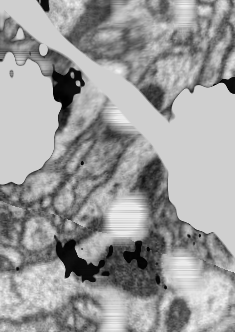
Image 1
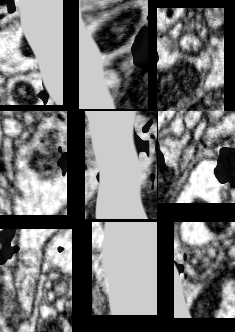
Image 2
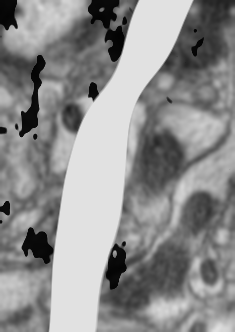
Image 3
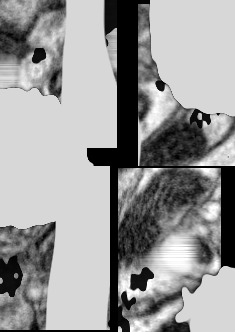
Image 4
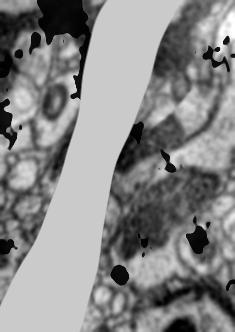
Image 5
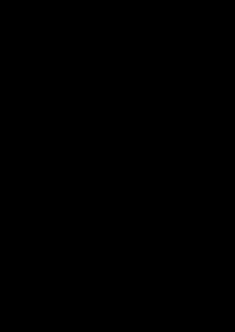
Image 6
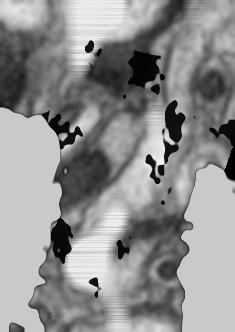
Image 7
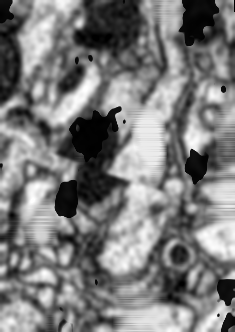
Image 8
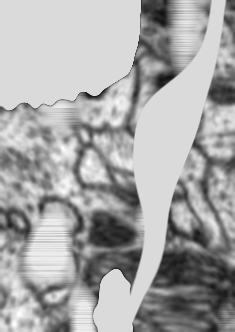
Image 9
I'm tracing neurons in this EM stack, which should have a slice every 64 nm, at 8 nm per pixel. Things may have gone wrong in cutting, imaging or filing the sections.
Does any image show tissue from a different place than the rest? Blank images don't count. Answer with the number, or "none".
9

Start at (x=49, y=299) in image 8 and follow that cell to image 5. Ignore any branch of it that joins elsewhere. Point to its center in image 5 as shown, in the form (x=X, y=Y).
(x=102, y=296)

